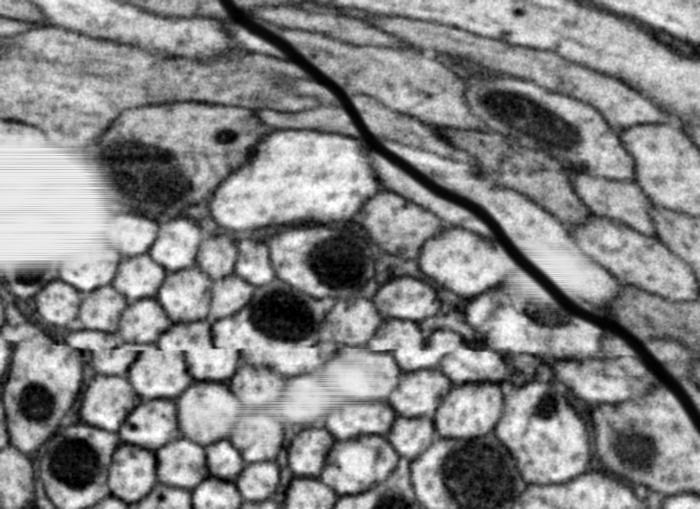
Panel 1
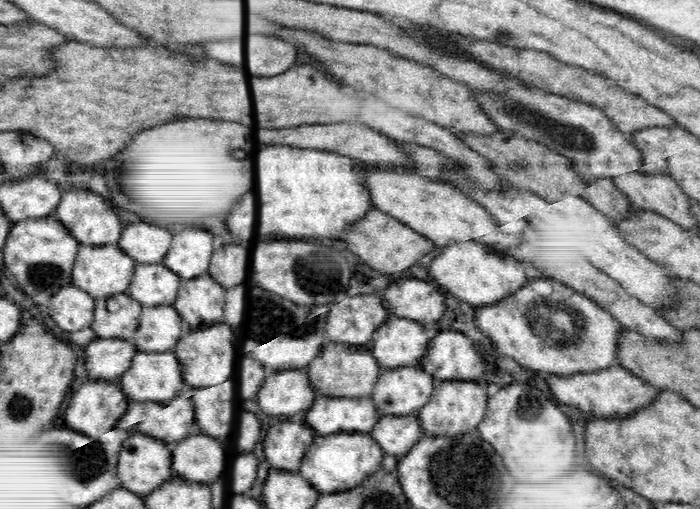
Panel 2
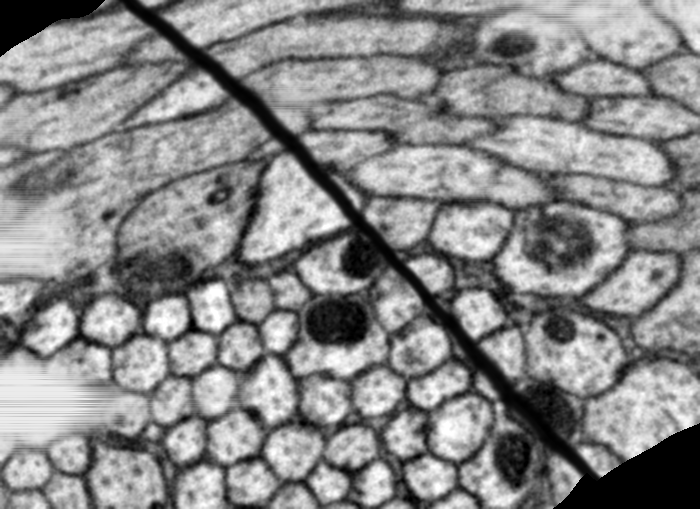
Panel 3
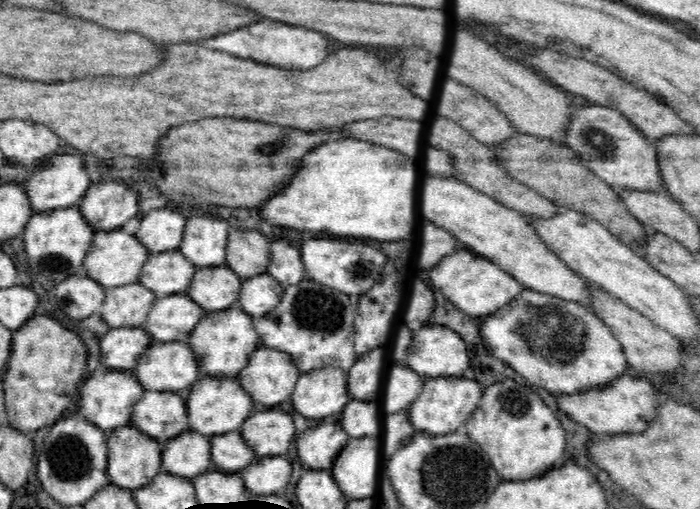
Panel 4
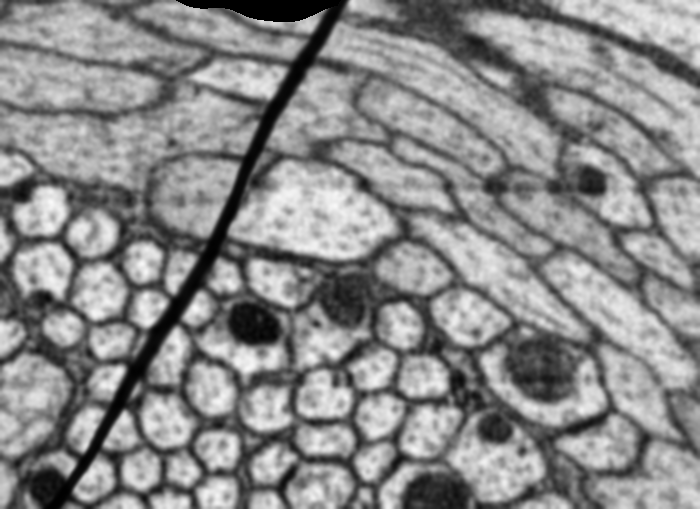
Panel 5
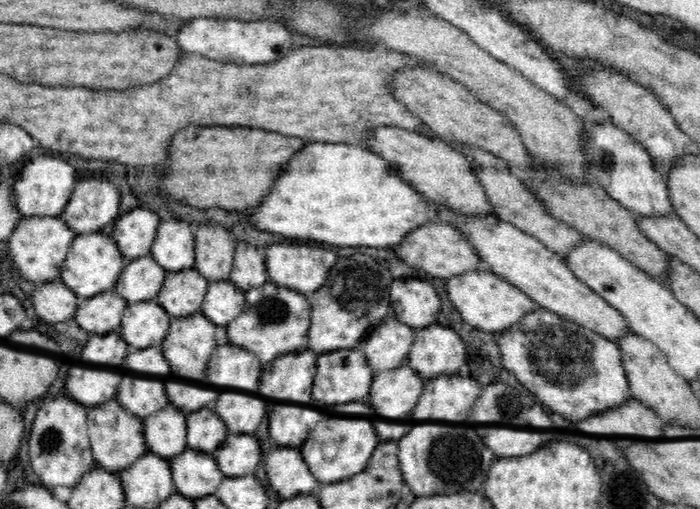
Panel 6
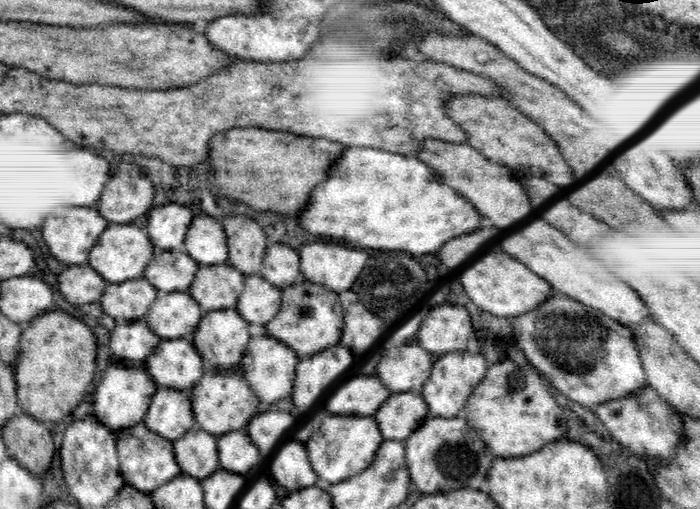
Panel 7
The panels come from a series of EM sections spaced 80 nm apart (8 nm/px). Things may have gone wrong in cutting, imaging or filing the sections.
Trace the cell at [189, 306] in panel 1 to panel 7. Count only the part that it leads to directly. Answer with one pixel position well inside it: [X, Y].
[217, 288]

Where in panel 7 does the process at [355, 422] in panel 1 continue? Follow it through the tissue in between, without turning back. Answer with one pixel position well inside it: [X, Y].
[363, 396]

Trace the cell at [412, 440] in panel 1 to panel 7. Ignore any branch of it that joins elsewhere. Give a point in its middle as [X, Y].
[402, 413]

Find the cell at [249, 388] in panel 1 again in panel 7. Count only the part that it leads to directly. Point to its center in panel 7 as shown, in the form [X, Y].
[270, 366]

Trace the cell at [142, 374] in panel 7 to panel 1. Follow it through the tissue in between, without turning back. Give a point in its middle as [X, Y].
[108, 403]

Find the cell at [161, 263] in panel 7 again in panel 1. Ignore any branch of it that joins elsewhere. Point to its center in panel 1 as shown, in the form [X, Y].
[138, 277]

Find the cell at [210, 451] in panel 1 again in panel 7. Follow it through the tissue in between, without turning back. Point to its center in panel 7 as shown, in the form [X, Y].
[238, 454]

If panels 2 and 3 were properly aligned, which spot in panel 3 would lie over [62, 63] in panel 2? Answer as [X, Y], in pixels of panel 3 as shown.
[7, 203]

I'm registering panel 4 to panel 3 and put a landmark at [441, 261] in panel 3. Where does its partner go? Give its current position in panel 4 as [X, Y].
[422, 295]

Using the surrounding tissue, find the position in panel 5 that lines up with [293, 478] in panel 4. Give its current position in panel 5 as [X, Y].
[240, 501]

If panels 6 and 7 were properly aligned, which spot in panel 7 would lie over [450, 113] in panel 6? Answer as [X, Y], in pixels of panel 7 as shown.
[483, 124]

